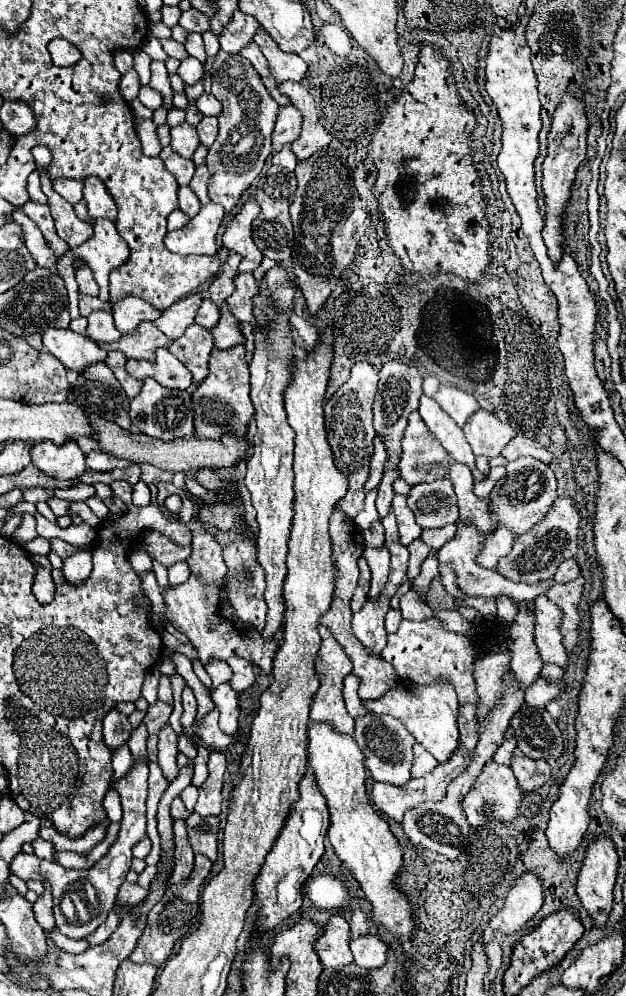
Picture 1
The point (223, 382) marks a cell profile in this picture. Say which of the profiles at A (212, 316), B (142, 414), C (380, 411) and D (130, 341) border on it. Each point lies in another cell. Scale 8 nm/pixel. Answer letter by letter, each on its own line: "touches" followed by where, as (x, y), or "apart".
A: apart
B: touches (193, 414)
C: apart
D: apart

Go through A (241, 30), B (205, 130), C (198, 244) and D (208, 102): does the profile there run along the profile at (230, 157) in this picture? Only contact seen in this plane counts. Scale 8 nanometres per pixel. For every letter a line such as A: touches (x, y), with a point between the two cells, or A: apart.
A: touches (229, 52)
B: touches (217, 132)
C: touches (219, 204)
D: touches (219, 101)

